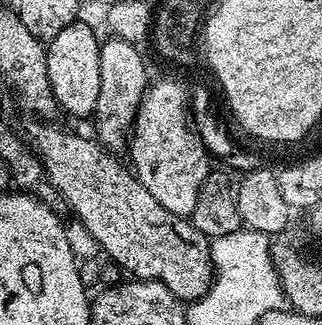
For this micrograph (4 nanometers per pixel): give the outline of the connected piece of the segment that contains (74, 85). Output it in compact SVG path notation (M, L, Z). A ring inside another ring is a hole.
M78 22L55 34L55 38L48 41L45 49L45 61L47 62L47 78L51 82L51 90L54 98L57 99L57 107L63 113L70 112L73 116L92 117L97 110L99 102L99 54L101 44L97 36L88 28L84 22Z

